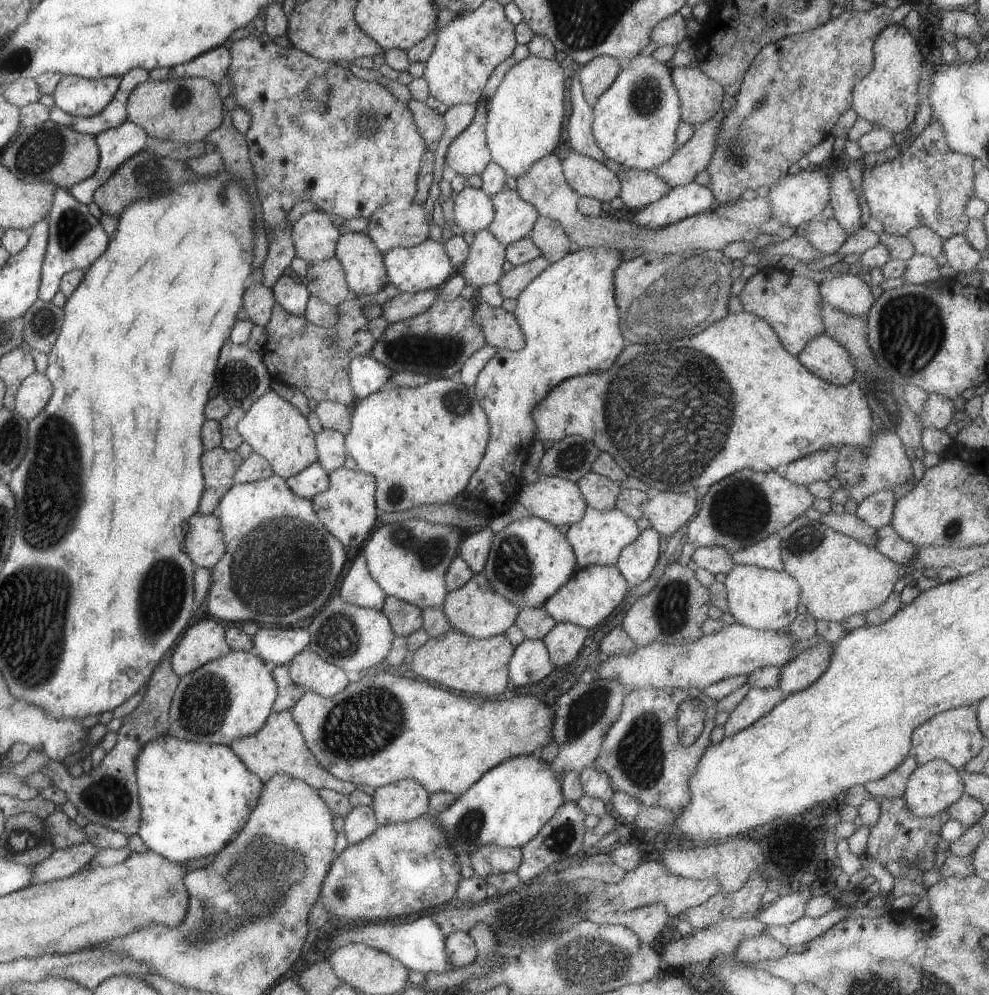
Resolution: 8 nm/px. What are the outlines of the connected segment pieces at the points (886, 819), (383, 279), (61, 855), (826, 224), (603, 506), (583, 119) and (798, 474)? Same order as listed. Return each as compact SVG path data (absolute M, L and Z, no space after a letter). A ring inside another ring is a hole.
M902 796L890 799L881 797L878 801L879 816L876 824L869 829L864 855L871 856L882 865L891 860L899 860L921 871L929 870L936 857L936 844L941 840L939 829L944 822L951 819L947 811L941 811L932 817L916 817L908 810Z
M347 231L340 235L334 256L343 267L351 295L375 294L389 283L382 255L366 233Z
M89 841L54 851L40 863L33 866L31 884L59 880L91 864L94 854L99 850Z
M815 218L806 224L806 232L803 238L807 240L812 247L815 247L821 255L830 255L845 242L848 232L845 232L834 218L825 219Z
M593 471L584 474L576 483L585 499L586 506L600 511L613 509L621 490L615 481Z
M577 72L573 75L569 86L569 102L571 102L571 114L567 120L567 144L569 144L570 150L580 152L603 163L603 160L607 158L594 139L592 107L584 101Z
M828 446L787 463L785 478L790 483L808 485L813 481L828 481L836 473L836 447Z

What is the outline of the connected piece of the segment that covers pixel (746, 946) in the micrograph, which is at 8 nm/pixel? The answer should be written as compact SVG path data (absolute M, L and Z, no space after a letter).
M765 933L742 938L734 948L733 956L739 963L758 963L764 960L775 960L786 953L786 948Z

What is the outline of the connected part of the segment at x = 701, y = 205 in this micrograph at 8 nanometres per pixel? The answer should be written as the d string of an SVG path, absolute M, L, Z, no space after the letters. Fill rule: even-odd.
M694 181L670 188L666 195L648 204L633 216L631 222L640 227L661 228L678 220L709 212L715 206L713 193Z

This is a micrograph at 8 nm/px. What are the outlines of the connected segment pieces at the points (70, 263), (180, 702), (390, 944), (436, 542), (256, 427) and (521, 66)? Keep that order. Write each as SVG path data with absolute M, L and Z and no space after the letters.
M56 187L54 190L52 207L47 214L46 221L48 243L42 258L41 278L38 286L38 297L45 303L55 296L61 277L66 272L73 269L85 270L105 250L110 239L99 221L91 215L87 205L81 204L61 187Z
M229 651L225 656L210 660L205 664L202 664L199 668L194 671L188 672L183 676L179 677L178 683L176 684L172 699L170 700L170 707L168 710L168 731L176 736L178 739L186 741L193 741L205 744L216 744L216 745L229 745L232 740L243 738L244 736L257 732L259 728L263 726L267 717L272 713L272 704L277 696L277 687L274 678L272 677L270 666L262 661L255 652L243 652L243 651Z
M419 916L411 922L403 922L403 924L394 923L393 920L380 920L375 922L363 922L350 926L348 929L344 927L341 934L337 934L331 940L322 943L324 958L339 947L349 943L361 943L375 950L387 953L395 960L398 960L406 969L421 972L426 975L429 971L434 973L444 973L451 971L453 968L448 964L448 960L444 951L445 937L442 930L434 924L430 916Z
M406 519L377 528L362 546L362 555L371 578L386 596L414 604L421 610L441 607L448 593L444 576L451 559L458 554L461 533L456 526Z
M270 389L244 411L236 429L239 436L251 446L252 452L267 460L274 474L282 479L297 474L318 460L315 434L309 429L306 418L296 407Z
M529 53L516 61L504 74L488 103L484 135L490 152L490 160L498 164L506 176L516 178L522 175L536 160L553 152L559 142L561 124L563 124L563 74L555 59L542 59Z

